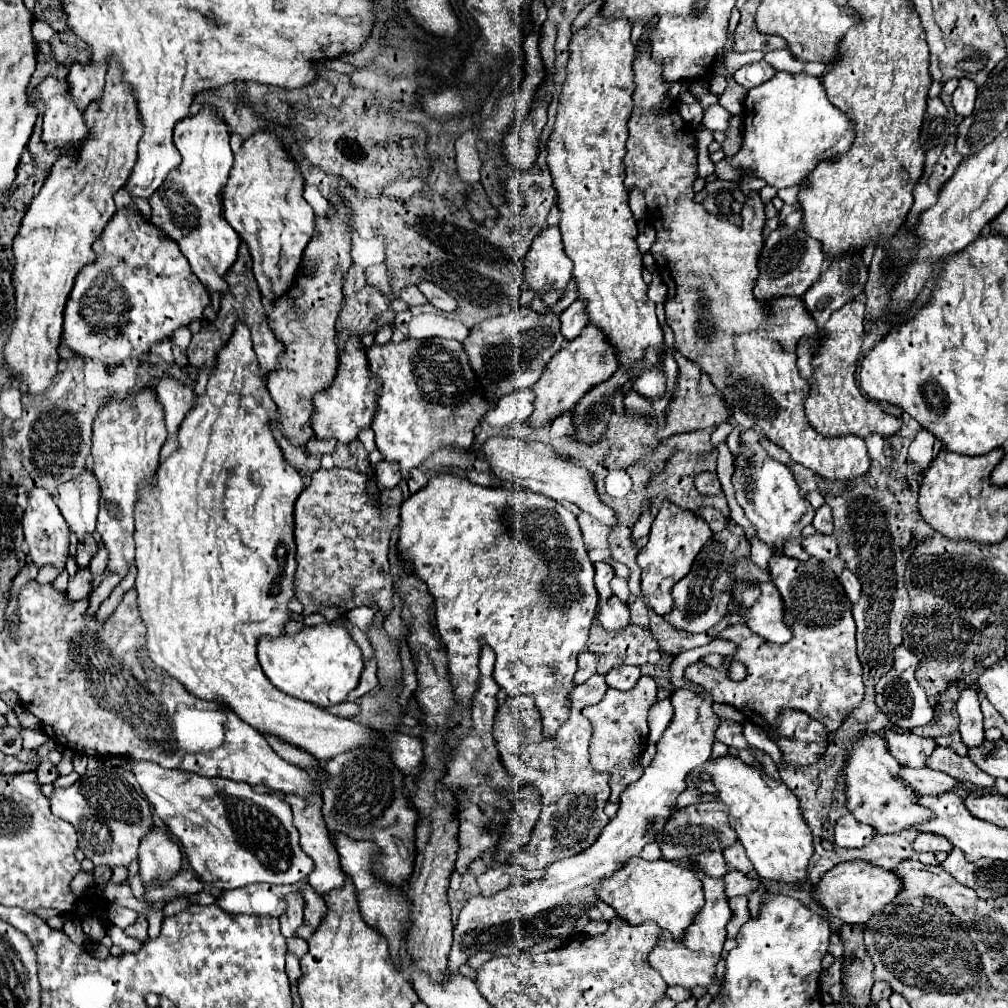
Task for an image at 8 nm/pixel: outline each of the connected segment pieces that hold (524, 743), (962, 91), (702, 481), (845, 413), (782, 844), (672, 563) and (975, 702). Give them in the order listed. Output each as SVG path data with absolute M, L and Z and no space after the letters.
M594 674L584 684L576 686L570 692L570 716L554 736L544 734L542 716L534 706L534 698L526 694L518 698L506 698L496 712L494 738L506 770L514 782L538 786L544 802L530 842L514 856L514 862L526 870L546 868L556 860L586 850L594 844L610 820L604 814L604 806L610 796L610 774L600 774L590 766L588 746L592 738L592 726L582 716L582 710L602 700L606 690L608 686L602 674Z
M960 78L960 84L956 88L956 92L952 94L952 104L954 104L954 110L962 116L968 116L972 114L974 110L974 102L976 102L976 84L974 80L970 78Z
M700 472L694 480L694 486L702 494L718 494L720 492L720 482L714 472Z
M854 300L842 306L830 316L822 330L826 330L826 338L822 338L822 350L818 350L818 356L814 356L814 386L810 386L810 394L804 400L804 412L812 428L816 428L822 436L852 434L866 438L872 432L882 436L896 434L902 426L902 420L886 414L880 406L862 396L854 378L864 336L864 302Z
M732 754L706 762L702 772L712 778L712 784L718 790L718 800L728 806L730 826L746 848L758 876L790 884L804 882L814 848L810 828L802 818L798 798L794 798L792 790L784 782L770 778L766 772Z
M662 502L662 508L650 528L648 542L638 552L638 566L642 568L642 594L646 596L646 600L650 602L652 610L658 616L664 616L670 612L672 586L678 582L678 578L684 578L688 574L696 554L706 544L706 540L710 540L710 534L712 534L710 526L696 512L682 510L672 502Z
M964 688L958 702L956 702L958 714L960 714L960 734L962 742L966 746L980 746L984 740L984 728L982 728L982 712L980 712L980 700L978 692L974 688Z

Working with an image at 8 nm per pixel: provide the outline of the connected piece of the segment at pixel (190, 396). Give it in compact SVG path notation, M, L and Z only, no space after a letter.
M164 376L156 386L156 394L164 404L168 432L178 432L178 426L184 420L186 412L194 406L194 390L172 376Z

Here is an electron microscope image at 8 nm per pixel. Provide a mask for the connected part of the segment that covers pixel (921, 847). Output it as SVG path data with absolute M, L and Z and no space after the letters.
M918 834L916 840L912 842L912 848L916 852L938 852L938 850L950 852L952 850L950 842L946 842L946 838L940 838L936 834Z

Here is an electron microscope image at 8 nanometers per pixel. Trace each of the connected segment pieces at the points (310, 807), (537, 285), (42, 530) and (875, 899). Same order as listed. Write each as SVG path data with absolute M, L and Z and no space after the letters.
M288 794L286 796L286 802L290 804L292 812L294 812L294 826L296 830L300 832L300 844L302 844L302 850L314 860L314 870L310 872L308 876L308 882L310 886L318 892L318 894L326 894L334 888L340 888L342 886L342 880L344 880L344 872L340 868L340 858L338 858L338 852L336 848L332 846L330 842L330 834L328 830L324 828L324 820L322 820L322 812L320 812L320 806L322 806L322 798L310 798L310 802L306 802L306 798L298 798L296 794Z
M544 226L526 254L526 286L538 292L544 284L552 284L564 292L570 278L572 262L564 254L560 230L558 226Z
M32 488L28 494L28 506L24 510L24 518L22 518L22 526L24 526L24 536L28 542L28 558L40 568L44 564L54 564L58 570L64 570L66 566L66 558L68 558L68 526L66 520L62 518L54 498L50 496L48 490L44 488Z
M862 860L854 862L842 862L836 864L832 870L820 876L818 884L814 886L814 900L818 906L830 912L830 916L838 918L844 924L866 924L876 912L880 912L886 904L894 900L898 890L902 888L902 882L896 874L890 870L872 866Z

